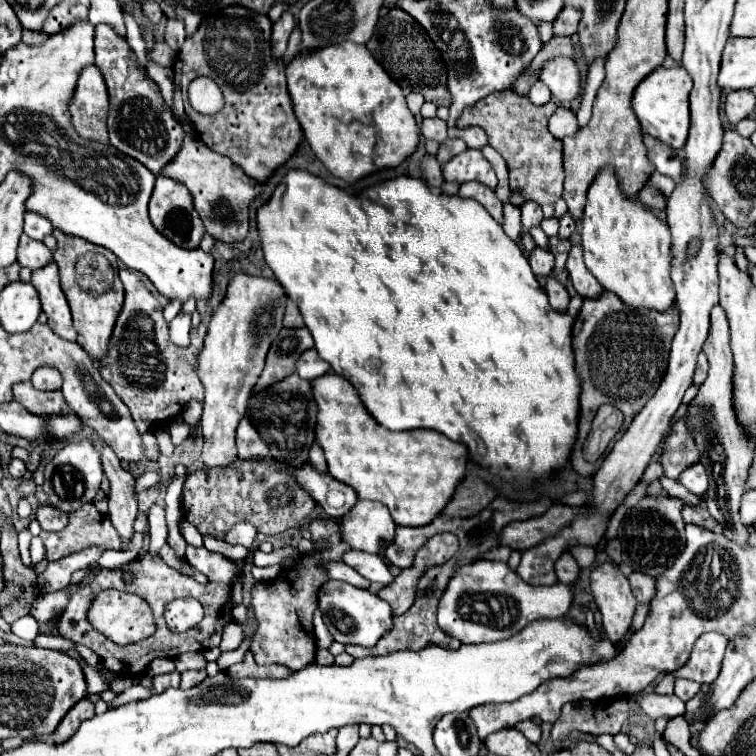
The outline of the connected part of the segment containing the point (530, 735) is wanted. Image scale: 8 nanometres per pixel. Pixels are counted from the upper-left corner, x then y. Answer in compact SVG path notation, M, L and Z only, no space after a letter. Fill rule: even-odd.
M523 721L523 723L515 725L515 729L519 729L519 731L521 731L529 741L533 741L533 743L537 743L537 741L541 739L541 727L535 725L533 721Z

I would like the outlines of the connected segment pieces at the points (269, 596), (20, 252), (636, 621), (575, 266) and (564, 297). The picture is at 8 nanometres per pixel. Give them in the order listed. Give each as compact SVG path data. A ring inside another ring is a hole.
M315 519L309 525L311 539L329 539L329 549L315 551L311 555L305 555L303 567L299 571L281 571L279 577L271 581L257 583L251 591L251 605L257 617L257 631L251 643L251 651L255 655L255 661L259 665L273 665L281 663L293 671L303 669L307 661L313 661L315 657L315 637L313 637L313 611L315 611L315 597L317 589L327 581L327 575L317 567L319 561L339 561L341 553L349 547L339 541L339 523L333 519Z
M25 233L19 239L19 249L17 249L17 263L21 267L29 267L39 269L43 265L47 265L49 261L53 261L53 253L45 247L43 241L35 241L31 237L27 237Z
M638 604L632 621L632 629L637 631L643 626L647 613L649 612L649 604Z
M573 245L569 251L569 259L567 259L567 271L569 277L573 281L575 291L581 297L599 297L603 293L603 287L599 285L599 281L591 275L591 271L585 267L583 263L583 251L581 245Z
M549 277L549 279L547 279L545 291L547 291L547 297L549 297L551 307L553 307L555 311L559 311L559 313L567 313L569 293L565 291L565 287L563 287L555 277Z

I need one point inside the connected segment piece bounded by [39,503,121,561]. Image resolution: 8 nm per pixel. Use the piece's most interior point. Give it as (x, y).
(86, 528)

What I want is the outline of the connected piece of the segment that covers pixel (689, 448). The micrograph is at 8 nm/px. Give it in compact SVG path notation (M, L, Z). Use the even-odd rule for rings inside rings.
M677 421L663 445L663 471L667 477L677 479L679 473L697 461L697 449L687 433L685 421Z

